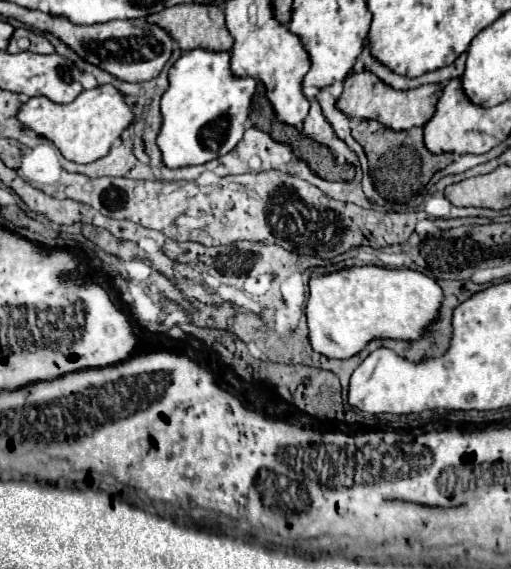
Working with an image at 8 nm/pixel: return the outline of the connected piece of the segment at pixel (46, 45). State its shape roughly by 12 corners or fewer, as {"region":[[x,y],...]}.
{"region":[[26,31],[32,41],[30,51],[54,53],[54,45],[34,31]]}

